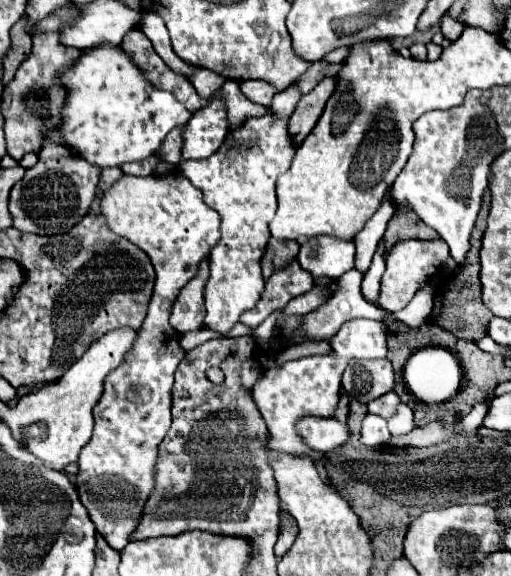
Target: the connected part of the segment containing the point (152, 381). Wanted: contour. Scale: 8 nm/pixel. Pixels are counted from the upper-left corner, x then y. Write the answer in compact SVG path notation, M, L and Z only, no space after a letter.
M174 170L168 176L122 176L110 190L104 192L102 204L100 204L102 216L106 218L108 228L134 242L140 250L144 250L152 266L156 270L156 286L152 300L148 304L146 320L138 332L138 338L130 352L126 354L124 362L106 376L104 380L104 392L100 402L94 408L94 434L90 442L82 448L78 458L78 494L82 504L86 506L96 532L100 532L106 542L114 550L122 550L128 544L128 536L134 532L134 526L140 522L142 508L154 488L154 466L156 466L156 454L158 444L164 440L168 428L170 428L170 402L172 402L172 384L174 384L174 372L182 358L186 356L186 350L180 346L180 334L170 326L170 310L172 304L180 292L180 288L196 274L198 264L202 258L206 258L212 250L212 246L220 240L220 218L218 212L208 208L202 200L202 192L190 184L188 178L184 178L178 170Z

